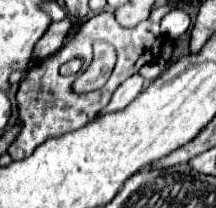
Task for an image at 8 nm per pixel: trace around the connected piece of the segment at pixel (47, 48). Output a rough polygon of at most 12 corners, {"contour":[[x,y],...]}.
{"contour":[[68,19],[52,23],[36,43],[32,59],[42,61],[64,45]]}

